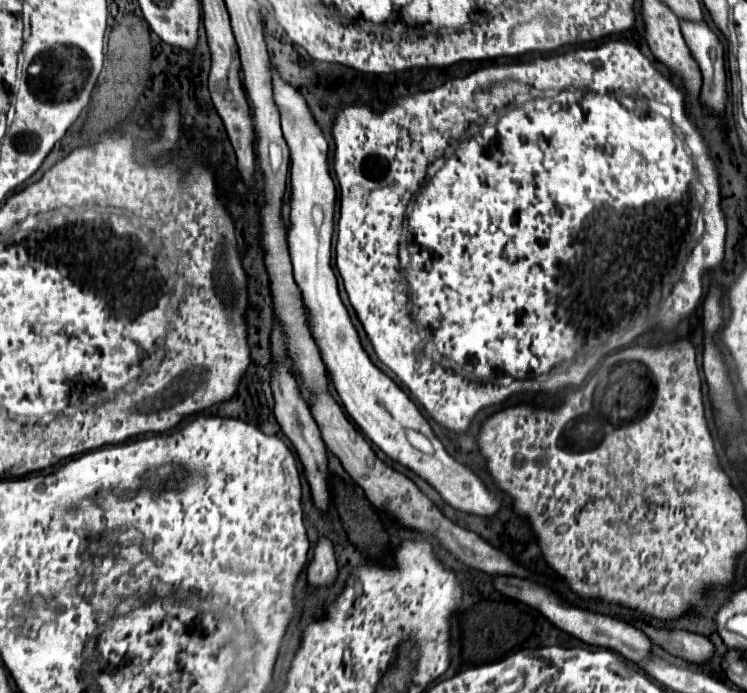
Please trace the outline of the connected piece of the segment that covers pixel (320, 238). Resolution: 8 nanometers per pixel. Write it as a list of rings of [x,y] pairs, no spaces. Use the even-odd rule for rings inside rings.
[[[272,67],[272,75],[274,75],[274,99],[278,103],[280,119],[282,119],[282,133],[290,147],[290,159],[292,159],[288,245],[290,245],[290,259],[294,265],[294,281],[302,291],[310,315],[312,335],[320,349],[322,361],[332,377],[332,383],[348,415],[358,423],[358,427],[372,443],[376,443],[388,457],[392,457],[394,461],[402,463],[404,467],[412,469],[416,475],[426,479],[442,495],[442,499],[450,503],[454,509],[482,515],[482,517],[496,515],[502,507],[502,499],[498,497],[498,493],[488,491],[484,481],[474,471],[456,463],[444,451],[442,443],[436,439],[428,421],[422,417],[416,405],[390,377],[386,377],[378,367],[374,367],[368,353],[364,351],[360,337],[350,321],[350,315],[338,295],[336,275],[330,267],[330,241],[332,241],[332,227],[334,227],[332,219],[334,219],[336,187],[328,173],[328,141],[316,127],[314,117],[300,91],[284,83],[278,77],[278,71],[274,67]],[[408,429],[424,435],[432,443],[434,453],[428,455],[418,451],[408,441],[406,435]]]

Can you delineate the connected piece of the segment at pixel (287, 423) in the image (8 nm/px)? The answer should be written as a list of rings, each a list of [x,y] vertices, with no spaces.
[[[278,361],[278,367],[272,373],[272,391],[274,391],[274,399],[276,399],[276,407],[274,407],[274,415],[284,431],[284,435],[292,441],[302,465],[304,465],[304,473],[308,477],[310,489],[312,489],[312,497],[314,503],[320,509],[328,507],[330,501],[330,491],[328,491],[328,459],[326,459],[326,445],[320,437],[320,429],[316,425],[316,421],[310,415],[310,409],[306,405],[306,401],[302,399],[298,387],[296,387],[296,379],[290,371],[286,371],[282,367],[282,363]]]

